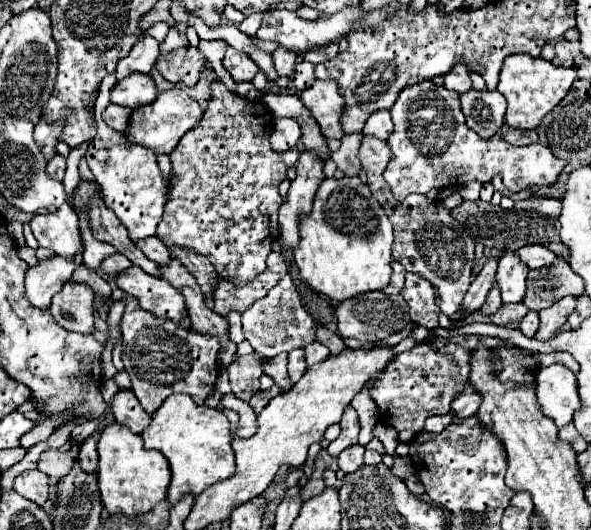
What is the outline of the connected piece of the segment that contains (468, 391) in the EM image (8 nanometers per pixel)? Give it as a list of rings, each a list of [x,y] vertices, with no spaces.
[[[468,382],[464,392],[460,396],[456,396],[456,400],[452,402],[452,410],[456,414],[454,420],[462,420],[468,416],[474,416],[478,412],[480,406],[480,392],[474,390],[474,386]]]

